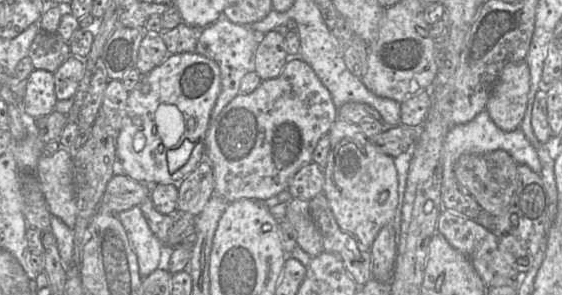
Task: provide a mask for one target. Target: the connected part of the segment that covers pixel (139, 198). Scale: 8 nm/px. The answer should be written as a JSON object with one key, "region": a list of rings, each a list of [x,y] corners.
{"region":[[[116,174],[107,184],[100,209],[115,214],[139,206],[150,197],[151,187],[137,182],[125,174]]]}

